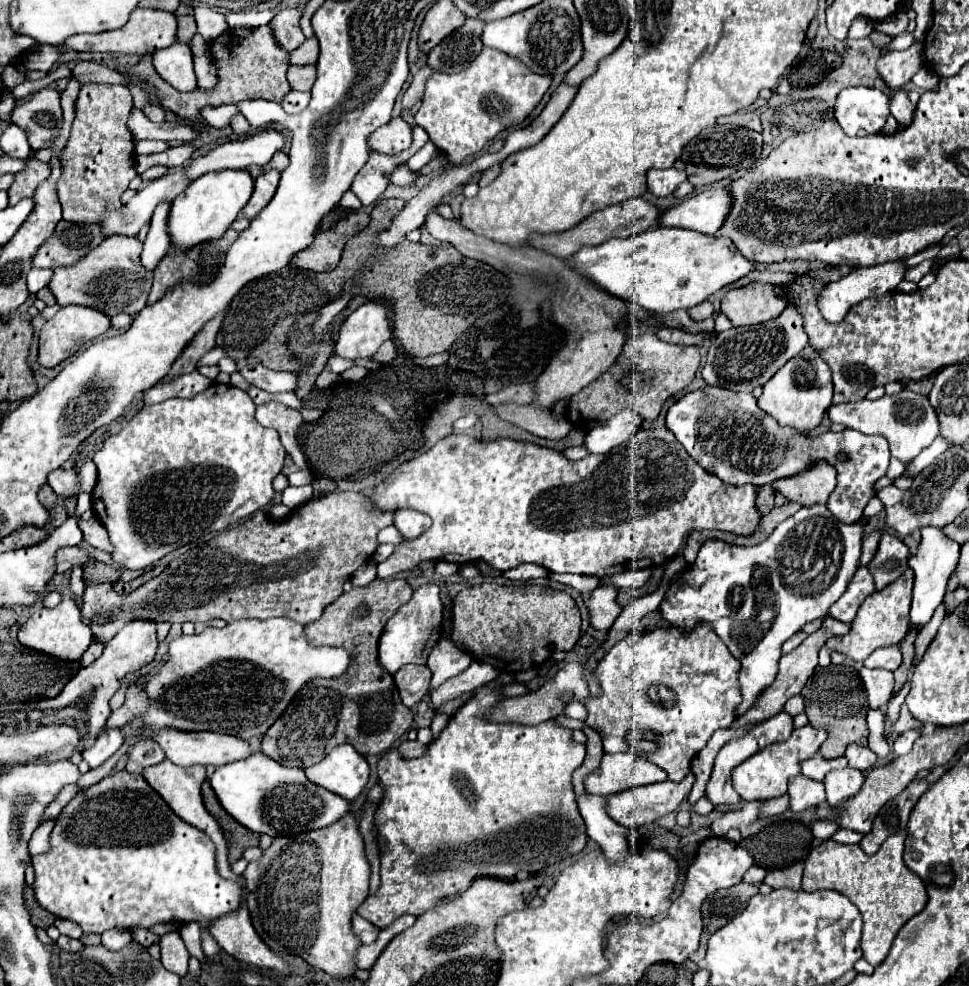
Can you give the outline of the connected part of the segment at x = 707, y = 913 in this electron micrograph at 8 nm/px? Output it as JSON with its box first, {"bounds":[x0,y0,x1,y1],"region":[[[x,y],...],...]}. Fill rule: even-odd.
{"bounds":[694,882,758,962],"region":[[[742,882],[742,884],[736,884],[732,888],[718,890],[710,898],[706,898],[706,902],[702,906],[702,920],[704,920],[704,928],[708,928],[708,932],[702,934],[702,946],[694,956],[696,962],[700,962],[704,958],[706,940],[710,938],[714,928],[722,928],[724,924],[728,924],[738,912],[744,910],[746,902],[754,894],[758,894],[758,886]]]}

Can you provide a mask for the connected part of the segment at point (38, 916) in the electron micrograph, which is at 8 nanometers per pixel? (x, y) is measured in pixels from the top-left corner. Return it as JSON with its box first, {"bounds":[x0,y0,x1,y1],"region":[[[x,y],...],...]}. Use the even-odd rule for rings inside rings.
{"bounds":[24,884,56,930],"region":[[[28,884],[24,886],[24,902],[26,902],[26,908],[30,910],[30,918],[32,918],[34,926],[38,926],[38,928],[44,928],[44,930],[46,930],[48,926],[52,926],[52,924],[54,924],[56,916],[48,914],[46,910],[42,910],[42,908],[40,908],[40,904],[36,902],[34,892],[32,892],[32,888],[30,888]]]}

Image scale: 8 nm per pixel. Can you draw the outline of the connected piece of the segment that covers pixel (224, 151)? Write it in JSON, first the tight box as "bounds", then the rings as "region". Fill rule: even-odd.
{"bounds":[184,130,284,182],"region":[[[262,130],[260,134],[248,136],[244,140],[226,142],[214,150],[204,152],[198,158],[192,158],[184,166],[184,178],[192,182],[208,172],[218,172],[218,170],[228,170],[228,168],[244,170],[250,164],[264,166],[270,162],[272,154],[282,148],[282,144],[284,144],[282,134],[274,130]]]}

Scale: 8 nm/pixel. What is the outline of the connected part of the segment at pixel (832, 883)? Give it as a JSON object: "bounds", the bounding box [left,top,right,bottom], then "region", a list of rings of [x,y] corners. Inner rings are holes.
{"bounds":[802,832,928,966],"region":[[[898,832],[890,838],[886,838],[874,856],[866,856],[856,844],[846,846],[846,844],[838,844],[834,840],[824,840],[820,846],[816,846],[810,852],[810,856],[804,862],[802,890],[806,890],[806,892],[816,892],[816,890],[842,892],[860,910],[862,920],[864,920],[862,952],[864,952],[864,958],[872,966],[878,966],[884,962],[898,930],[912,916],[922,912],[928,902],[928,894],[926,894],[922,880],[902,860],[904,838],[906,838],[904,832]]]}

